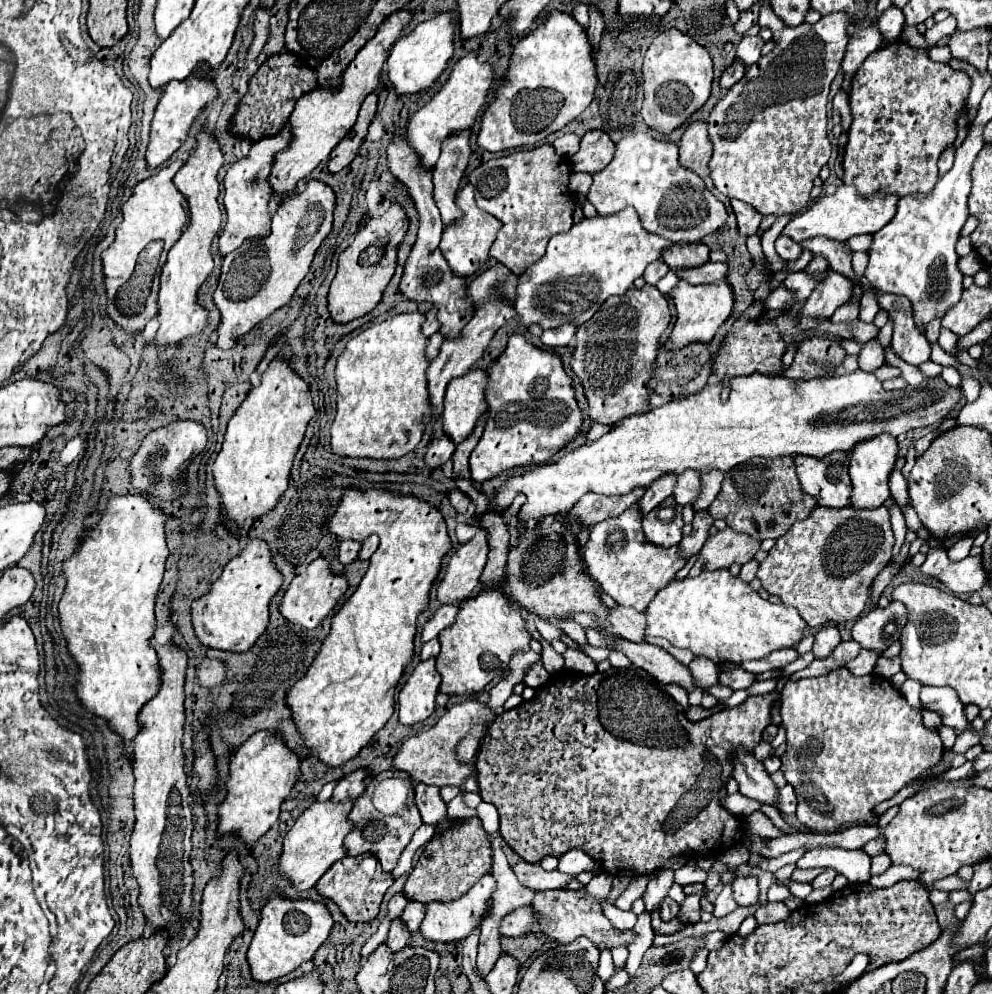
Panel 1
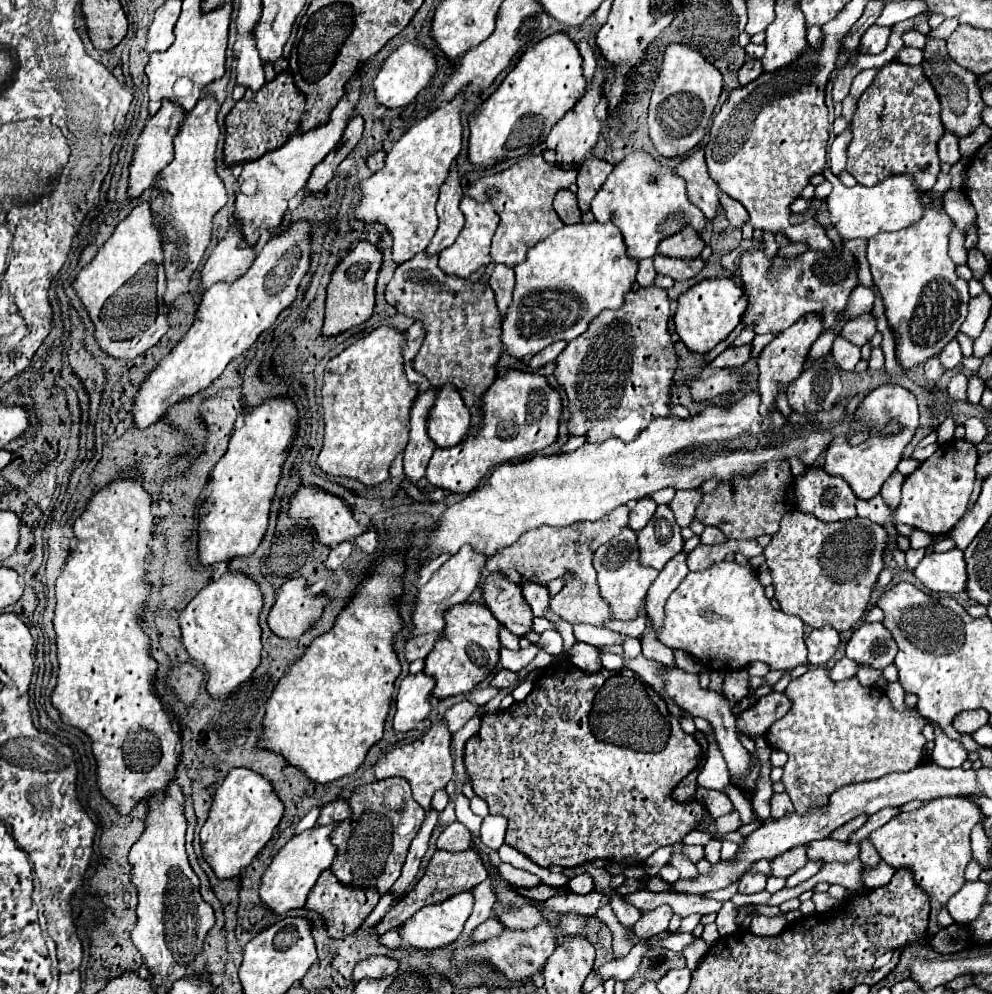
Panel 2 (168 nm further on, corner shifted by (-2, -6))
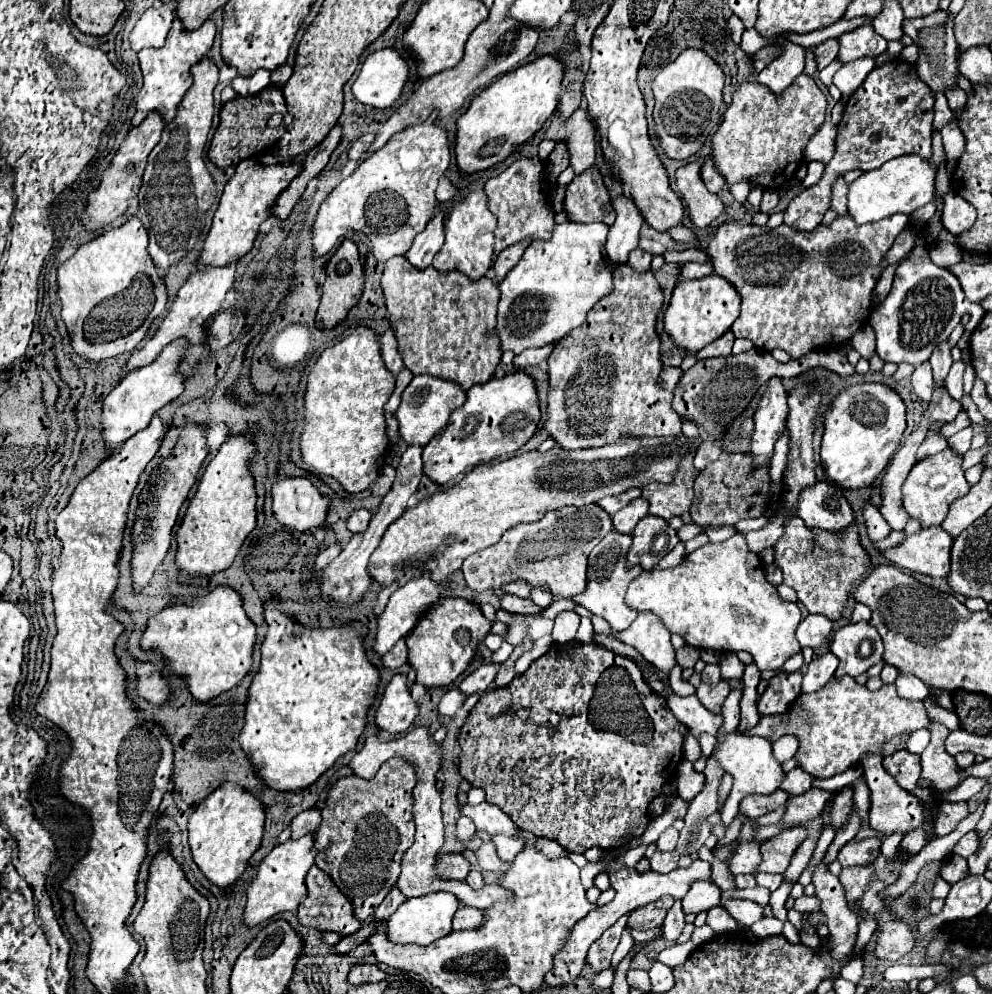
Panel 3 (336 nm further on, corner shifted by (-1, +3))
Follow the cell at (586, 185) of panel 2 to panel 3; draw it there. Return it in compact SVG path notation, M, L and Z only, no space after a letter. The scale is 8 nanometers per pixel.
M591 167L583 175L577 175L565 191L563 211L569 221L601 221L605 225L613 225L615 211L611 209L609 191L603 185L601 173Z

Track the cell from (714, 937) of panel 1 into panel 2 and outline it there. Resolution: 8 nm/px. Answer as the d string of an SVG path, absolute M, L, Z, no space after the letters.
M672 934L668 936L666 940L662 940L658 946L664 946L664 948L670 948L670 950L684 950L688 948L694 940L698 940L694 934Z

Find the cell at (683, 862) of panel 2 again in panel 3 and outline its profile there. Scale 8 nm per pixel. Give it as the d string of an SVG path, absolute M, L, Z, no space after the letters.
M669 827L669 829L665 829L665 831L661 833L661 837L657 839L657 849L667 851L667 849L675 847L677 839L679 839L679 831L677 831L675 827Z

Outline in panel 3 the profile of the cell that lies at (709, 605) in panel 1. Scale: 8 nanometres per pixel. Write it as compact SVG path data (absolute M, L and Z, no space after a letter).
M735 533L733 537L721 543L705 543L697 551L689 553L685 561L673 569L655 569L639 573L627 589L627 605L635 611L655 613L671 633L679 633L685 643L697 649L733 653L747 651L753 655L753 661L761 671L779 669L791 655L801 651L795 639L795 629L801 621L799 605L783 601L779 597L777 589L765 579L759 555L749 551L747 539L741 533Z

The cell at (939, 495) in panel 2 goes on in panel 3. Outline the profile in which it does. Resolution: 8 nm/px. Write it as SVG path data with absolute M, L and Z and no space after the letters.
M947 447L945 451L915 463L909 477L903 483L903 507L911 517L915 517L921 523L921 527L931 527L935 523L943 523L943 519L947 517L947 507L955 499L967 495L967 491L969 483L965 481L961 469L961 457L957 457L955 451Z

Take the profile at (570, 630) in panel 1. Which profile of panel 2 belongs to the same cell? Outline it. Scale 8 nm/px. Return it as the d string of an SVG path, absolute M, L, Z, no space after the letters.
M524 584L522 590L524 590L524 598L530 604L534 616L544 616L548 612L548 608L550 608L548 588L540 586L540 584Z

